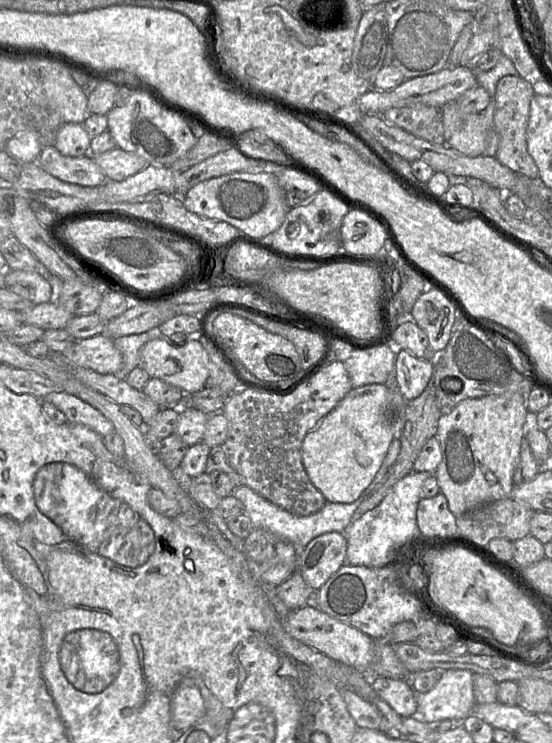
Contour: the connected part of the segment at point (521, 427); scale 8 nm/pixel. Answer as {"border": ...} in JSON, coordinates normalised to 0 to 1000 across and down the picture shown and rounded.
{"border":[[[918,528],[918,529],[913,529],[913,530],[906,530],[906,532],[884,532],[884,533],[877,533],[877,534],[868,534],[868,536],[848,536],[848,537],[842,537],[839,540],[835,540],[832,544],[828,544],[817,553],[804,553],[804,556],[797,560],[795,563],[795,567],[793,567],[793,580],[792,580],[792,590],[795,592],[795,596],[797,596],[797,602],[799,602],[799,608],[801,608],[801,619],[788,635],[788,641],[793,646],[793,651],[795,651],[795,655],[797,655],[797,662],[803,664],[806,666],[806,669],[810,670],[812,673],[812,681],[813,681],[813,685],[815,688],[822,692],[824,696],[830,696],[830,694],[835,694],[850,688],[855,688],[866,682],[871,682],[879,678],[884,678],[888,676],[893,676],[893,674],[900,674],[900,673],[908,673],[908,672],[913,672],[913,670],[920,670],[920,669],[926,669],[926,664],[928,664],[928,659],[931,657],[931,649],[929,649],[929,641],[931,641],[931,637],[933,637],[933,633],[940,624],[940,619],[942,619],[942,603],[944,603],[944,594],[947,591],[949,587],[953,587],[953,583],[955,583],[955,579],[958,576],[958,564],[962,563],[962,557],[971,557],[971,556],[960,556],[953,548],[953,542],[951,542],[951,536],[944,532],[944,529],[938,529],[938,528]]]}

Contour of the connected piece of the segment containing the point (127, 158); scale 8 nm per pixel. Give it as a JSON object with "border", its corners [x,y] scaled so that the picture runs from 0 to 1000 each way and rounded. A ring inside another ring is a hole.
{"border":[[[212,197],[168,213],[194,240],[205,244],[228,242],[268,222],[257,211]]]}

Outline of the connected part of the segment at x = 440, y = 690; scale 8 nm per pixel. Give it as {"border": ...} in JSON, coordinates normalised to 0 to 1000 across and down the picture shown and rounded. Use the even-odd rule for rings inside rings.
{"border":[[[810,902],[777,931],[750,929],[755,964],[777,976],[792,976],[803,969],[837,972],[857,960],[862,949],[857,913],[850,902]]]}

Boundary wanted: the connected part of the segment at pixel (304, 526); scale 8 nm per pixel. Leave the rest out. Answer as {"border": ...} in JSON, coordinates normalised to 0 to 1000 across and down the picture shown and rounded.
{"border":[[[723,590],[712,591],[694,623],[681,637],[678,645],[670,653],[658,661],[656,666],[638,677],[607,677],[592,676],[587,681],[572,690],[556,694],[540,694],[529,692],[505,681],[491,677],[471,665],[457,659],[447,653],[437,653],[428,655],[417,666],[428,669],[440,677],[442,689],[455,700],[458,712],[473,711],[493,716],[507,724],[529,731],[536,740],[536,746],[542,747],[554,734],[571,723],[592,717],[592,716],[618,716],[621,717],[634,707],[638,694],[649,682],[659,676],[659,673],[668,668],[676,658],[692,647],[703,631],[712,626],[723,612],[726,604],[726,594]]]}

